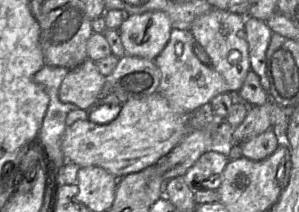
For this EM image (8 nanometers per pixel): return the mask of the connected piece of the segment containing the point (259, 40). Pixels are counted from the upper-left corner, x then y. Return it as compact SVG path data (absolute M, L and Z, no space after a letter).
M245 17L245 35L248 43L250 69L259 77L265 91L269 90L266 73L266 51L272 37L272 31L266 21Z

